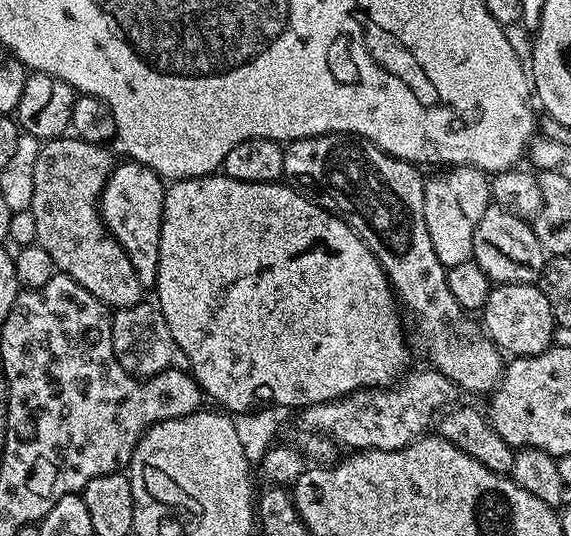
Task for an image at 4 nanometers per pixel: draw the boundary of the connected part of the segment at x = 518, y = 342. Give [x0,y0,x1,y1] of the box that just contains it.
[483,284,555,357]

